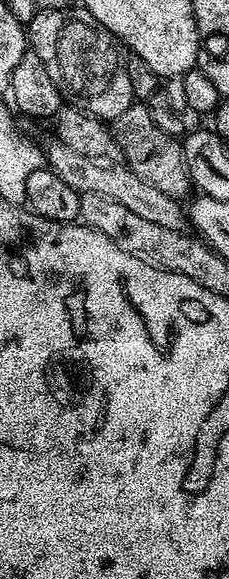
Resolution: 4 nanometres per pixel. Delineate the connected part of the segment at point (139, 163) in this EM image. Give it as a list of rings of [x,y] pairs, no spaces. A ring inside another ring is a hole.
[[[135,102],[124,110],[112,121],[112,135],[114,143],[120,149],[125,167],[132,170],[144,182],[152,182],[156,190],[164,190],[164,194],[175,198],[189,197],[192,192],[190,171],[186,169],[186,163],[182,157],[181,143],[173,135],[152,122],[154,112],[145,103]],[[148,108],[148,109],[146,109]]]

